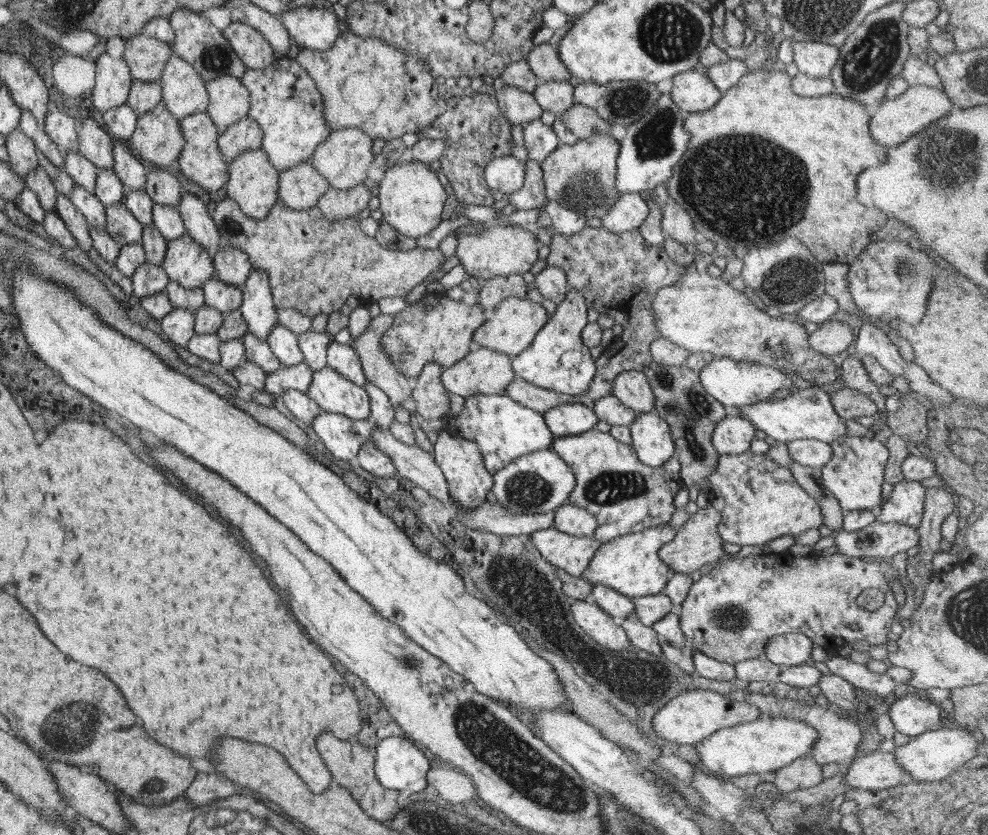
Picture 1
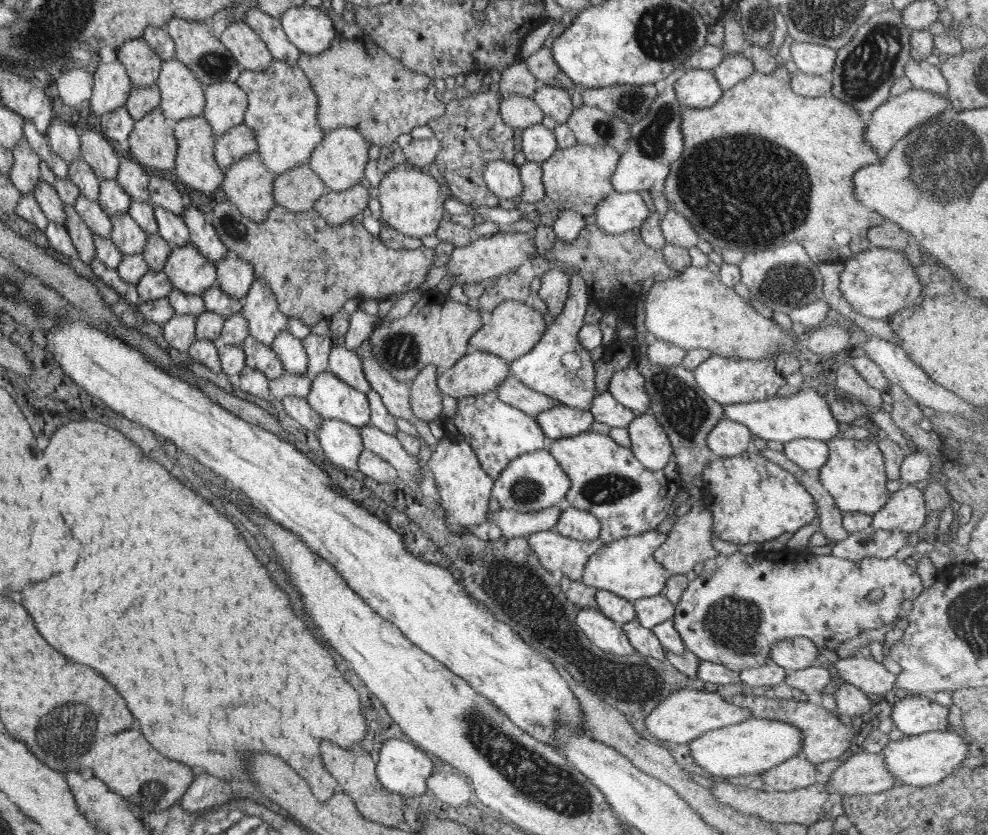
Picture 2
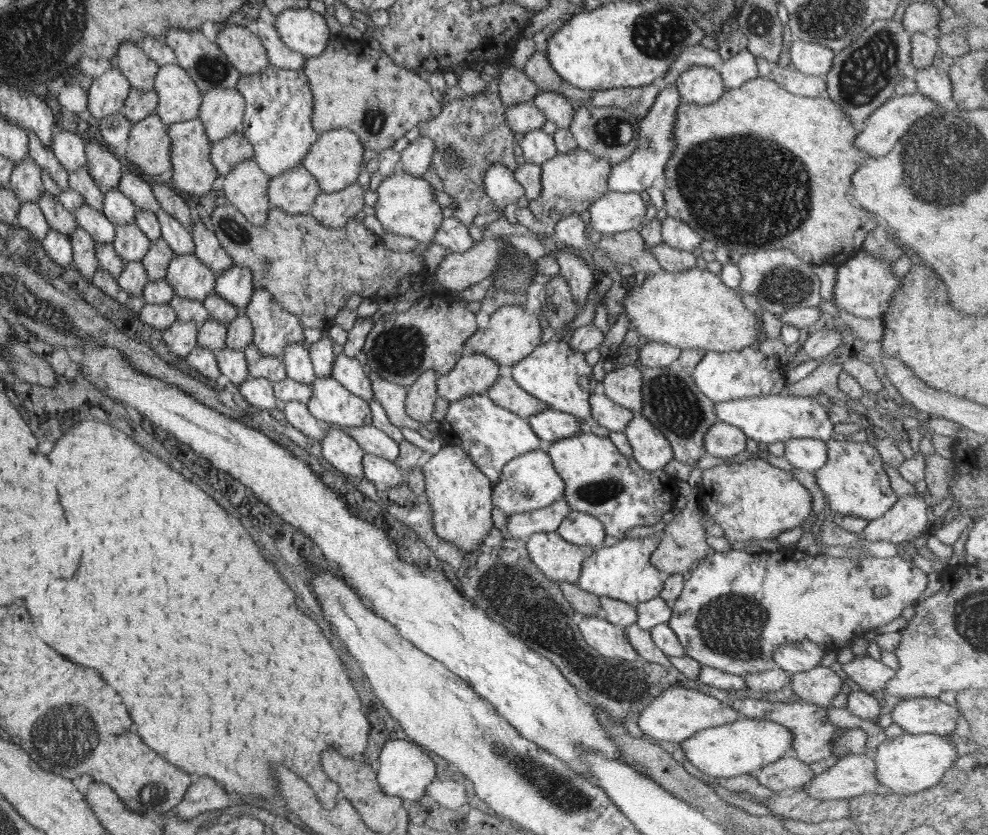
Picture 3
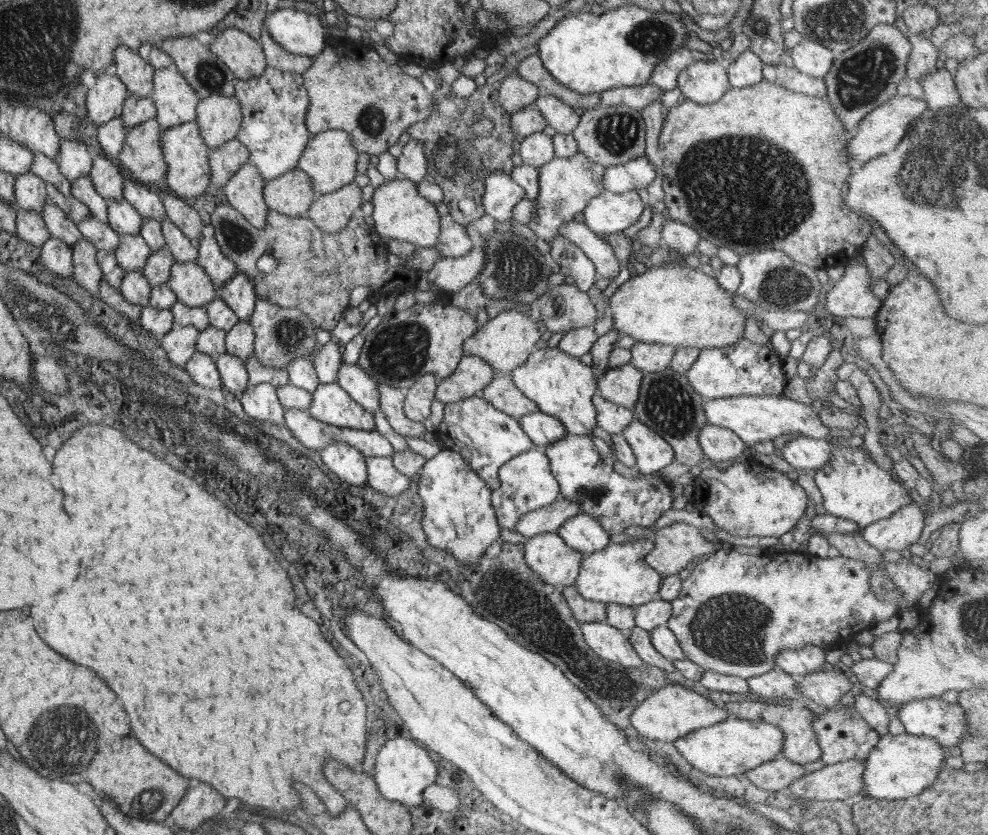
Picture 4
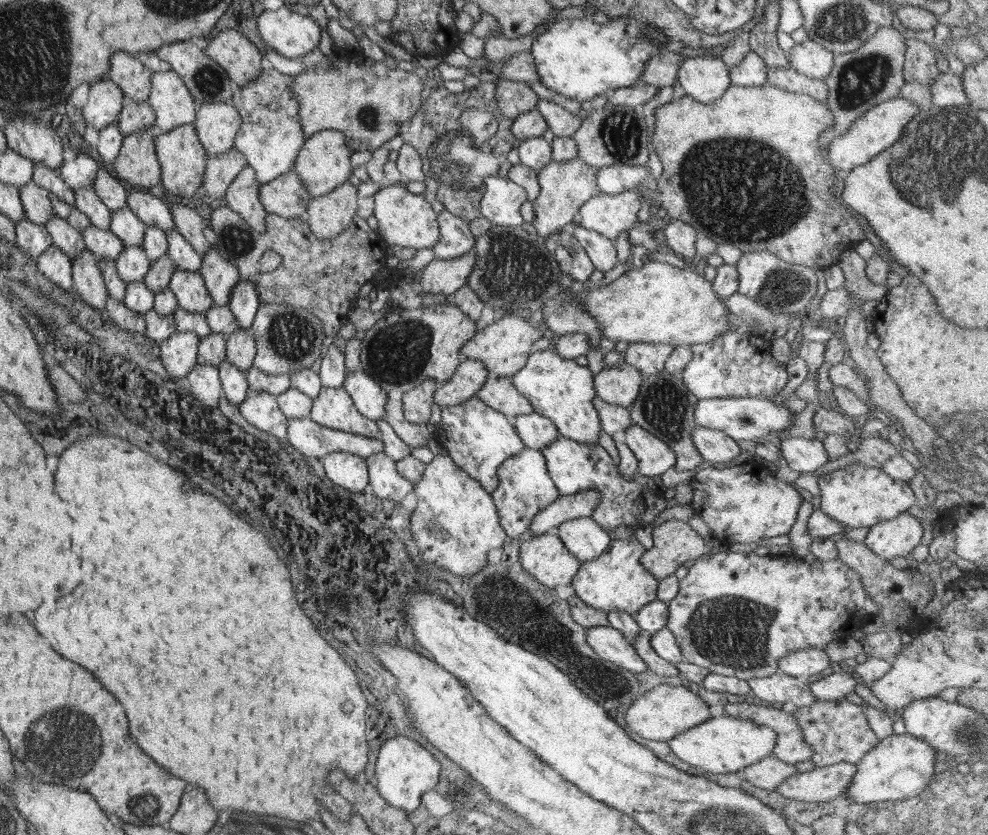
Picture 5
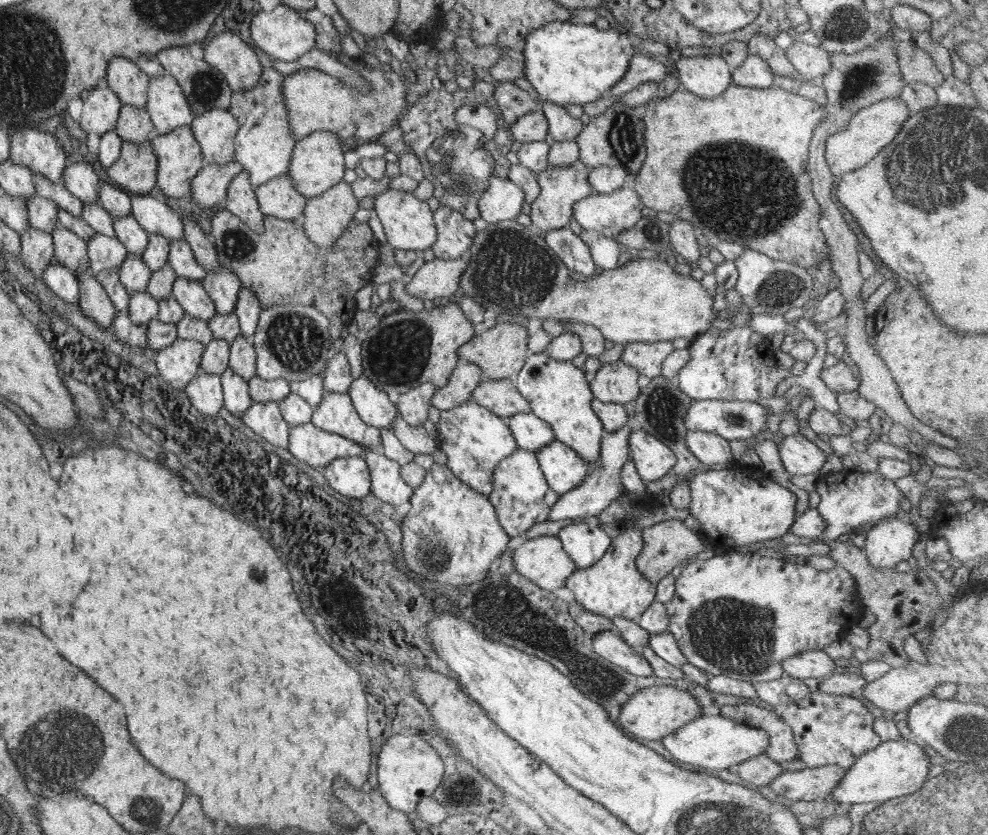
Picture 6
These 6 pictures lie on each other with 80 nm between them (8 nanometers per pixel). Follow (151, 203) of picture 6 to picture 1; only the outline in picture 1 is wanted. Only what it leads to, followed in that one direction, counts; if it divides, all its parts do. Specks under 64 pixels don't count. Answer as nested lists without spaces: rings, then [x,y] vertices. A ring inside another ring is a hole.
[[[114,141],[114,171],[126,192],[145,190],[146,168],[136,160],[126,142]]]

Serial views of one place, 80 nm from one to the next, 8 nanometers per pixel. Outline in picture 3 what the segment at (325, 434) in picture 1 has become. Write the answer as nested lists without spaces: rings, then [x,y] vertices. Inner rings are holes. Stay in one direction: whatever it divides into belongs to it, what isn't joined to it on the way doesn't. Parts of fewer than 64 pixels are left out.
[[[331,425],[321,440],[324,464],[344,474],[364,477],[363,448],[337,425]]]

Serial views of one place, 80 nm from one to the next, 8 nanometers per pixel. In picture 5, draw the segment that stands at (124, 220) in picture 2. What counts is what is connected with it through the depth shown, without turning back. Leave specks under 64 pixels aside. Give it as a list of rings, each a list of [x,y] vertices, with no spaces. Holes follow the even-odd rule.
[[[124,245],[115,260],[116,270],[126,285],[142,281],[151,263],[143,245]]]

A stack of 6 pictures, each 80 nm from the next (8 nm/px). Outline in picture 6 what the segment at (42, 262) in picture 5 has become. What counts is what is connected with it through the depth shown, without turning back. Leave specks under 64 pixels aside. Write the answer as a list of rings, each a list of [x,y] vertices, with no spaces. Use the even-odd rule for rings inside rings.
[[[56,258],[52,259],[43,270],[42,278],[46,286],[68,303],[79,304],[79,287],[75,274]]]

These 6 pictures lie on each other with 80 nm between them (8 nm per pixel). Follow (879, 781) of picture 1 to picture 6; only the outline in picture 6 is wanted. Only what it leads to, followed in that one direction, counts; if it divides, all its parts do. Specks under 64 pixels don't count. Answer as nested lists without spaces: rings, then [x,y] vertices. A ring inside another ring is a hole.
[[[824,765],[820,768],[808,768],[800,771],[785,771],[770,783],[778,796],[784,796],[788,802],[805,800],[816,801],[818,798],[829,800],[833,788],[844,779],[848,769],[838,765]]]

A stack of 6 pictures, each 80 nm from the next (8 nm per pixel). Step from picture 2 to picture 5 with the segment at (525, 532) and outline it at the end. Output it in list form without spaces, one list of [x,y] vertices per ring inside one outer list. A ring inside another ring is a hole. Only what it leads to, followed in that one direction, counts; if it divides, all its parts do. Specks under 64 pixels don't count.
[[[591,488],[578,494],[559,495],[552,504],[536,514],[529,528],[535,535],[541,535],[554,532],[560,524],[567,520],[590,517],[600,497],[600,491],[597,488]]]

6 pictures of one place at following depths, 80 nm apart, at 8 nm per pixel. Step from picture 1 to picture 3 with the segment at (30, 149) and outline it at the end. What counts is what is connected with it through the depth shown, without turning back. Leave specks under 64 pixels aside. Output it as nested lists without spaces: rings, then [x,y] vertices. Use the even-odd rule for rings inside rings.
[[[31,157],[14,166],[10,178],[10,188],[16,193],[21,204],[39,202],[40,195],[46,190],[41,180],[40,168],[34,164]]]

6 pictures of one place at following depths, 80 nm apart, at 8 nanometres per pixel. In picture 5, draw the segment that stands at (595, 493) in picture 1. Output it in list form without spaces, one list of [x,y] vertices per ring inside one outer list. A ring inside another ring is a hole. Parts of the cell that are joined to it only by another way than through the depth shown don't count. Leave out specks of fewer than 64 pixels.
[[[560,437],[553,444],[541,449],[546,459],[548,474],[554,481],[560,495],[578,494],[591,488],[597,488],[601,497],[591,517],[605,531],[618,526],[646,526],[652,523],[663,510],[666,510],[666,499],[658,492],[645,487],[643,483],[625,479],[606,450],[599,444],[578,444],[574,440]]]

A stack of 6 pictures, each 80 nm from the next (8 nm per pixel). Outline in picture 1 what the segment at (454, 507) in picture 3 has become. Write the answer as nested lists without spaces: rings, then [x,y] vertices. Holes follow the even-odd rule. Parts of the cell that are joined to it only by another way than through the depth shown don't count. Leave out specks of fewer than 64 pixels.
[[[440,431],[438,440],[434,444],[433,457],[442,469],[449,486],[449,495],[466,510],[474,510],[486,501],[486,494],[491,491],[493,476],[485,467],[484,459],[478,445],[472,440],[464,440],[459,435]]]

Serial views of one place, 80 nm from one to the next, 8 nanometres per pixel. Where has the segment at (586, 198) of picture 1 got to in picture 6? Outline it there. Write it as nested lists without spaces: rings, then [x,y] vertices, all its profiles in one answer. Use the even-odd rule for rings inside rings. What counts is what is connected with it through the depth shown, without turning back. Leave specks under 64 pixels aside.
[[[581,162],[572,166],[548,167],[543,172],[537,173],[537,182],[540,186],[539,196],[531,203],[529,219],[542,232],[546,233],[555,229],[567,227],[573,217],[574,204],[594,193],[588,184],[588,168]]]

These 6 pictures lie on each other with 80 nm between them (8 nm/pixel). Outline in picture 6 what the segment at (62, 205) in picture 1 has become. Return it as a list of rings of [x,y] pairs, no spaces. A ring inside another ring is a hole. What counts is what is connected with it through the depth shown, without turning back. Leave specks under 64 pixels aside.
[[[91,267],[77,276],[79,293],[79,306],[86,316],[94,318],[104,328],[113,328],[113,320],[117,309],[113,306],[106,290],[98,282]]]

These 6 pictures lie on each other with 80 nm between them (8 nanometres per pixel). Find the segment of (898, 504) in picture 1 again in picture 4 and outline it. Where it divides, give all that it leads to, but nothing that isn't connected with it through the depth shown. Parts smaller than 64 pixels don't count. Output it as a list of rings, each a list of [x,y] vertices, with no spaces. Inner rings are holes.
[[[912,502],[899,508],[896,512],[893,512],[888,518],[877,520],[875,523],[869,524],[861,529],[863,539],[874,546],[879,551],[885,550],[898,550],[902,551],[911,544],[917,542],[924,530],[924,518],[925,512],[922,510],[921,505]]]

